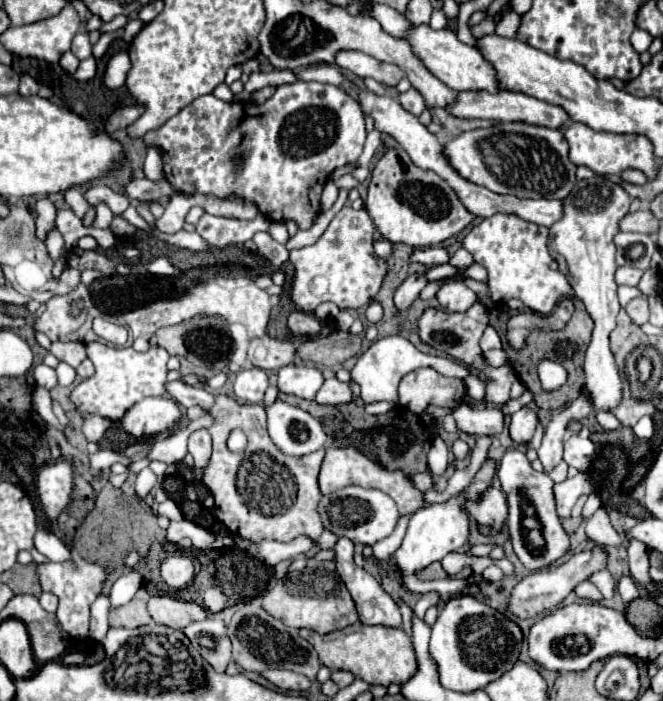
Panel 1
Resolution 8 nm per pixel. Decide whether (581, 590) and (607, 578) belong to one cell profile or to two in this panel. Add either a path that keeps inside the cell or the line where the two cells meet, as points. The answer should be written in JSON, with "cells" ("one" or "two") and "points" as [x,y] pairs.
{"cells":"two","points":[[590,580],[591,583],[593,583],[593,585],[596,585],[599,588],[599,591],[601,591],[601,593],[603,594],[605,602]]}

